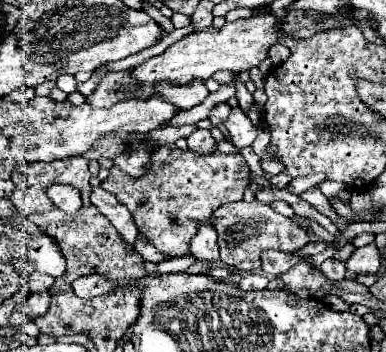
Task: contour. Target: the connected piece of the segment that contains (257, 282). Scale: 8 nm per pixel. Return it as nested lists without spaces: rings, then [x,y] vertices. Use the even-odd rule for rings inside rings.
[[[250,272],[250,274],[244,274],[240,284],[238,284],[242,290],[264,290],[268,286],[268,278],[258,274],[258,272]]]

